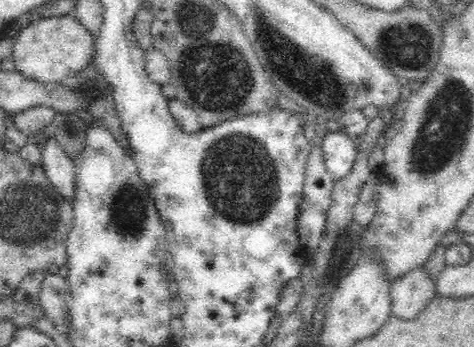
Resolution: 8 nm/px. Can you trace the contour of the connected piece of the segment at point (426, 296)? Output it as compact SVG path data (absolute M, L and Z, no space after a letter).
M424 266L392 278L392 314L410 320L436 296L436 282Z

